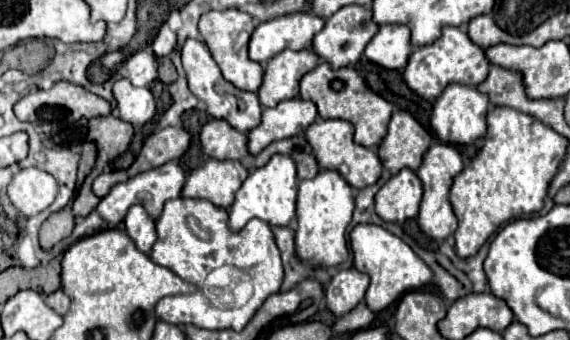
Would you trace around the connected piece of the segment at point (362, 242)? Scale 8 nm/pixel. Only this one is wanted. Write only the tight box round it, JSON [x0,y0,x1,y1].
[350,224,432,312]

